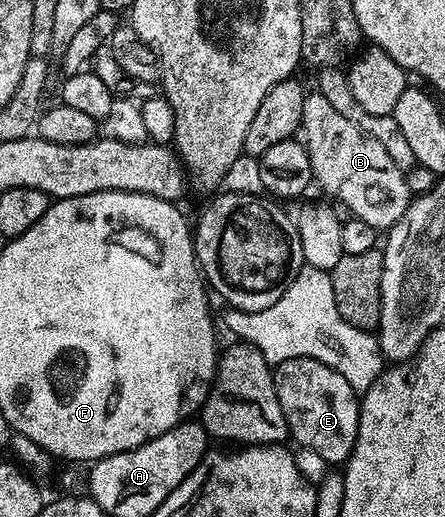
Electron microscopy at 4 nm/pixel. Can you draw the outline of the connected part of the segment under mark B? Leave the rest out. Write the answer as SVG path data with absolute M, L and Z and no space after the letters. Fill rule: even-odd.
M306 92L299 133L304 140L307 155L311 159L314 182L318 186L321 184L333 199L345 204L352 216L363 219L363 223L371 223L371 227L375 227L378 231L387 231L405 214L411 200L405 182L405 173L397 166L395 159L387 155L383 143L375 143L375 139L371 139L359 126L351 123L351 119L339 115L339 111L335 111L335 107L327 103L322 93Z

